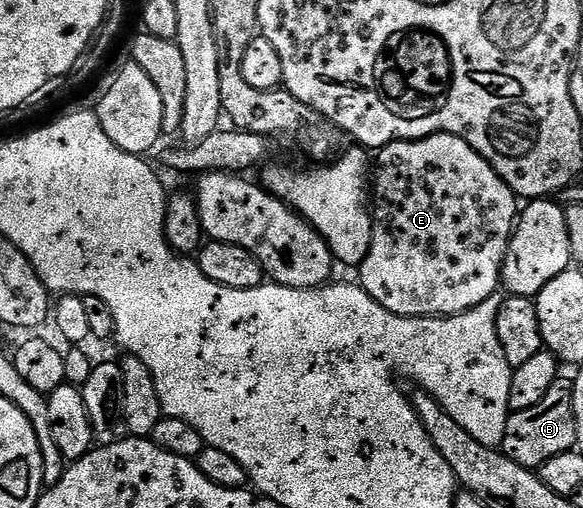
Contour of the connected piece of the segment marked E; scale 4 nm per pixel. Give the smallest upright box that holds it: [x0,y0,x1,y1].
[356,134,520,318]

